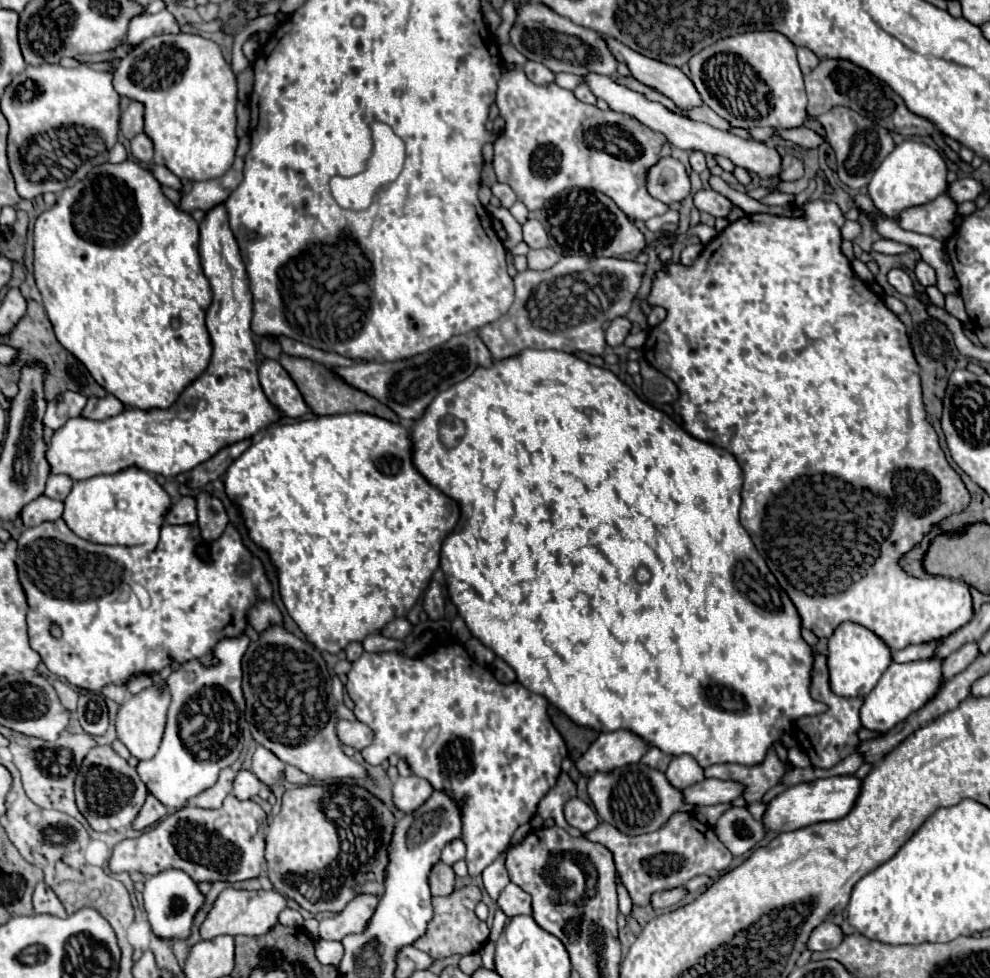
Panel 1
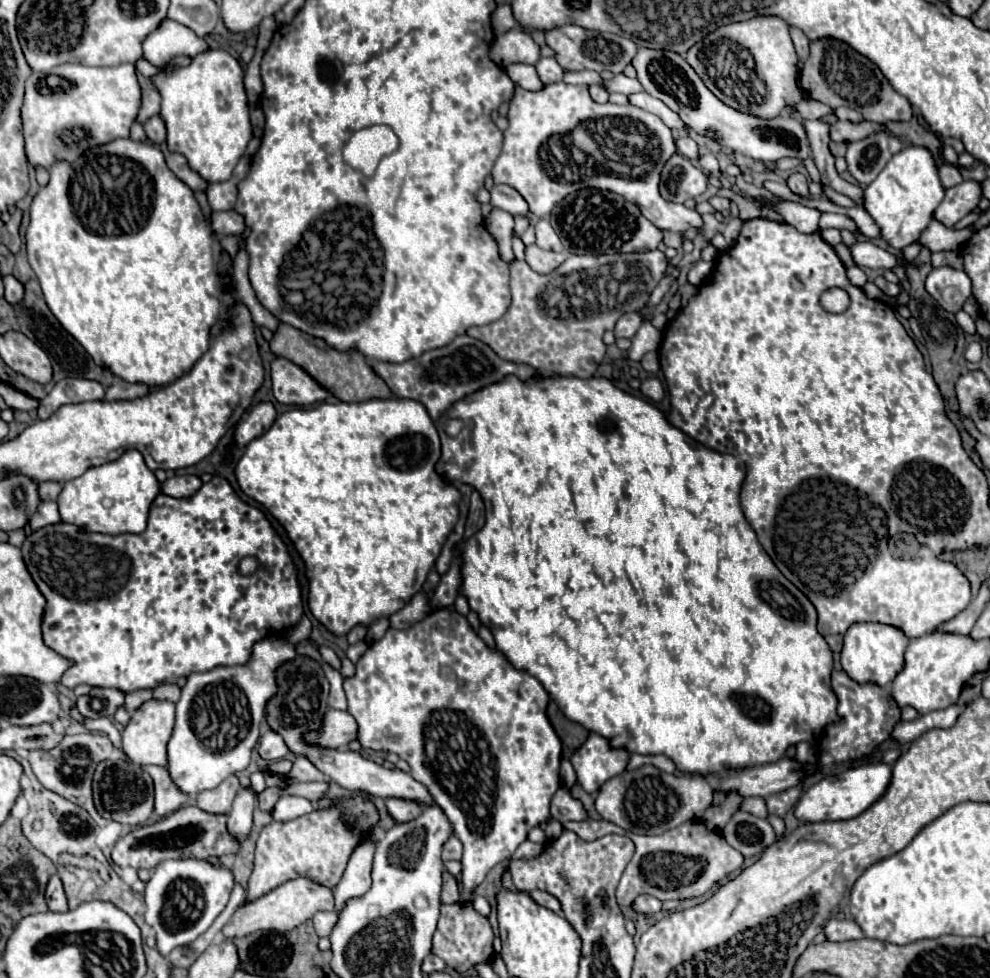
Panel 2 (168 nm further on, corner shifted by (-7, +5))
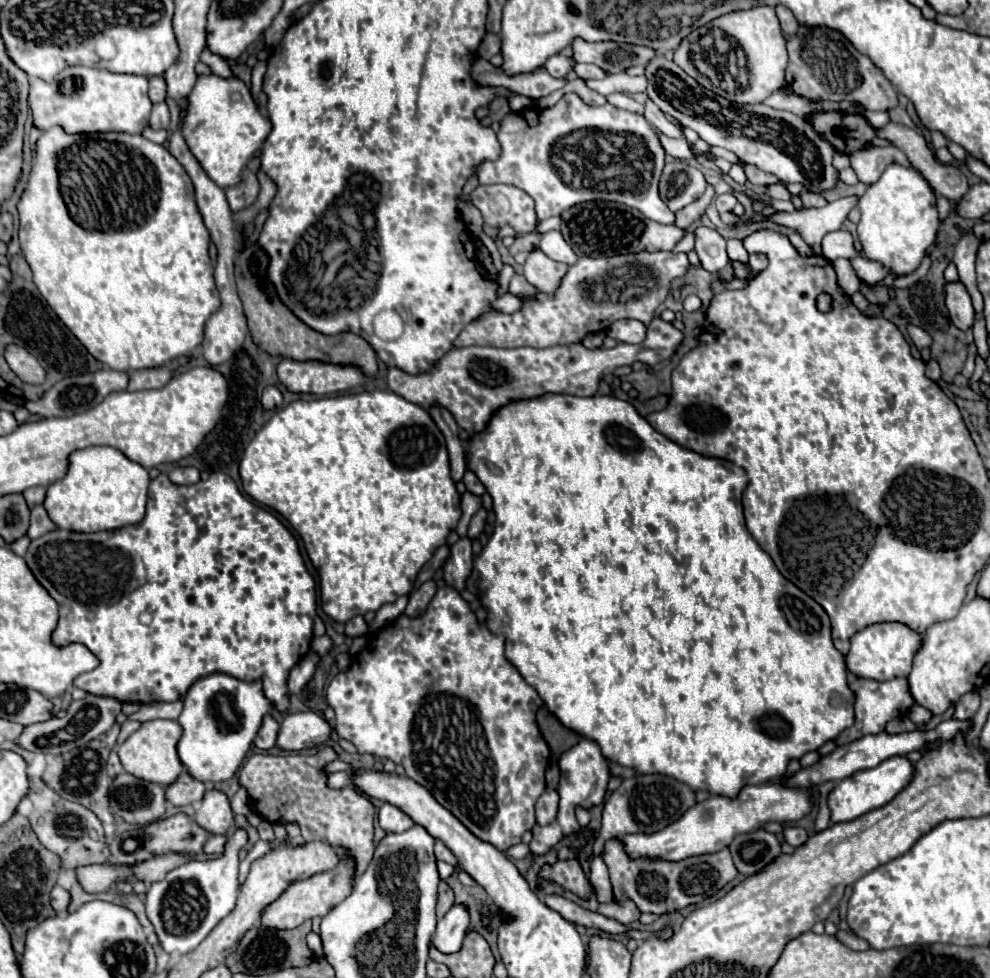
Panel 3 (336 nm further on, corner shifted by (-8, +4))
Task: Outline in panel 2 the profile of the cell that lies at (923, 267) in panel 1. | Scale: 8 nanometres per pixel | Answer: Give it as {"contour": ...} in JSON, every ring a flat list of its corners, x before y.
{"contour":[[951,267,933,269,927,277,925,287,929,295,949,313,961,311,965,299,971,295,971,279,967,273]]}

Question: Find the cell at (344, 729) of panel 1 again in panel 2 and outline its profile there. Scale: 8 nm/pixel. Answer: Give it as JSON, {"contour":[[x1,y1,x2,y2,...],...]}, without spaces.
{"contour":[[329,709,325,713,325,723,321,731,307,731,305,743,317,743,319,747,345,749,349,741,357,737,357,723,347,711]]}

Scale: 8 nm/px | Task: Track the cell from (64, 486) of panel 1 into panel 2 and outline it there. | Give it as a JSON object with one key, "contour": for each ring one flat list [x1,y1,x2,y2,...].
{"contour":[[45,481,45,483,37,485,37,491,39,491,41,501,55,501,57,495,61,493,61,485,55,481]]}

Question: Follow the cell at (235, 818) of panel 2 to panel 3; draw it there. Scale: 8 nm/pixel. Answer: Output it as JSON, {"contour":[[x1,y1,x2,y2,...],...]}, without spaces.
{"contour":[[234,828,226,838,224,852,218,858,184,862,170,870,164,880,150,884,150,890,146,892,146,916,168,954,192,952,210,934,210,930,232,912,238,898,238,860,240,850,248,842,248,832,244,828]]}

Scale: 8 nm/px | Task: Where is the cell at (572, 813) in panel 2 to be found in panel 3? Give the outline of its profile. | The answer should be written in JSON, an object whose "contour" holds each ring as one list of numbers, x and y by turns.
{"contour":[[546,788,546,792,538,798,538,804,536,804,536,820,540,826,548,826,556,820,558,804,560,804,558,792,552,788]]}

